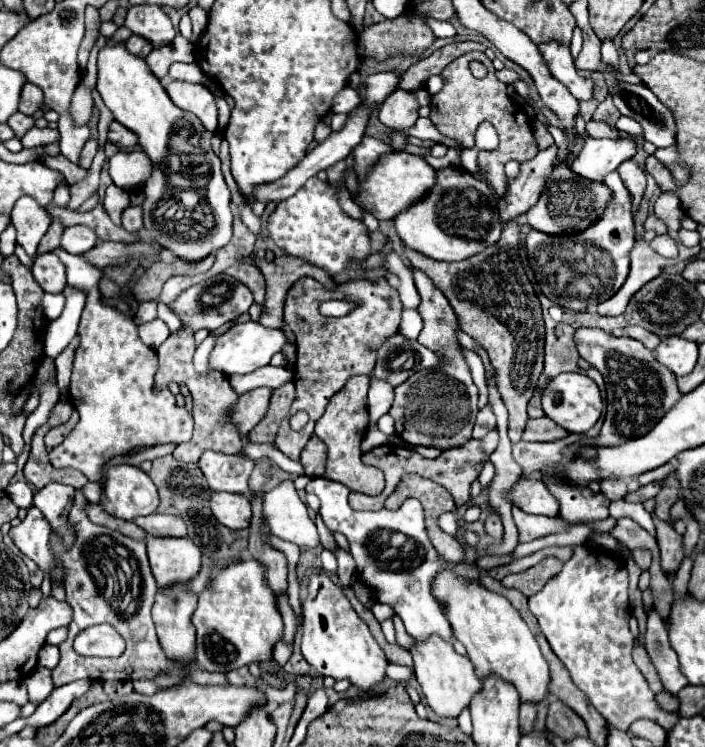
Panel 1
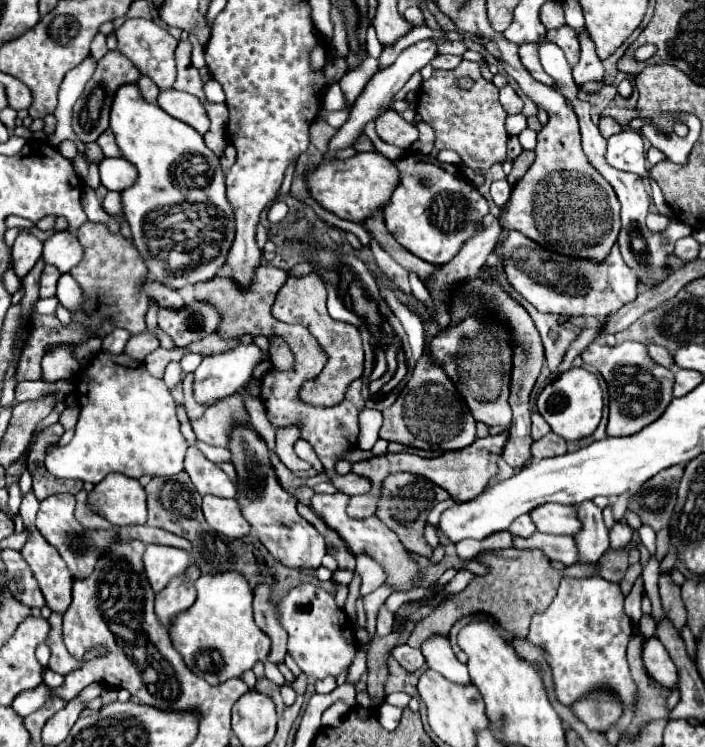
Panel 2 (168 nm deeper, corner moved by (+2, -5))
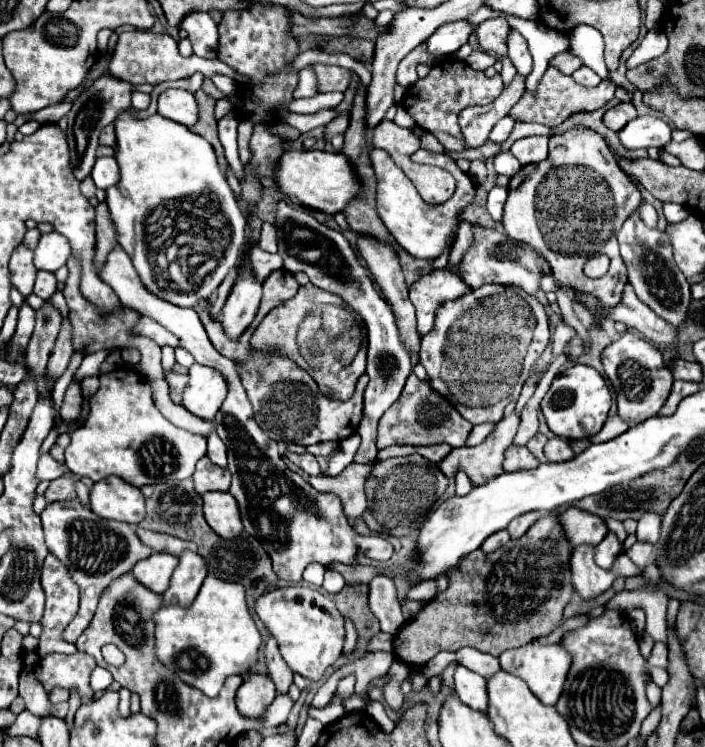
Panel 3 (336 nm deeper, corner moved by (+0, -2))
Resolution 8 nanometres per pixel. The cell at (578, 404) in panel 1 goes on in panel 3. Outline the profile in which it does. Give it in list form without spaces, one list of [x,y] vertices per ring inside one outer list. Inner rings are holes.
[[[573,365],[551,383],[547,395],[541,401],[541,411],[549,429],[563,439],[593,437],[599,433],[611,407],[611,393],[605,379],[589,365]]]

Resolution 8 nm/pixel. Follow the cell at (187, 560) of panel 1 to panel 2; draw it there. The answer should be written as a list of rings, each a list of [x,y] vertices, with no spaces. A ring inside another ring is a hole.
[[[147,546],[143,556],[143,566],[147,580],[155,592],[163,590],[171,578],[183,574],[191,564],[191,556],[185,550],[169,548],[169,546]]]

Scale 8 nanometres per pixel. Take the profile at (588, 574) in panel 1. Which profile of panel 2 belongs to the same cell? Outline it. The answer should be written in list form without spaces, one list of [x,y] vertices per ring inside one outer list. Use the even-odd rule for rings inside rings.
[[[563,578],[549,610],[533,616],[527,640],[545,650],[543,658],[551,668],[555,698],[561,704],[571,706],[603,684],[615,690],[625,706],[633,704],[635,682],[625,658],[631,620],[623,610],[623,600],[619,584],[605,578]]]

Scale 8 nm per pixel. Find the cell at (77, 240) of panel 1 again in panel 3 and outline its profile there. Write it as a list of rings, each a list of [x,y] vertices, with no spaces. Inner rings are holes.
[[[57,231],[41,235],[39,245],[35,247],[35,267],[43,271],[57,271],[67,263],[71,255],[71,245],[67,237],[59,235]]]

